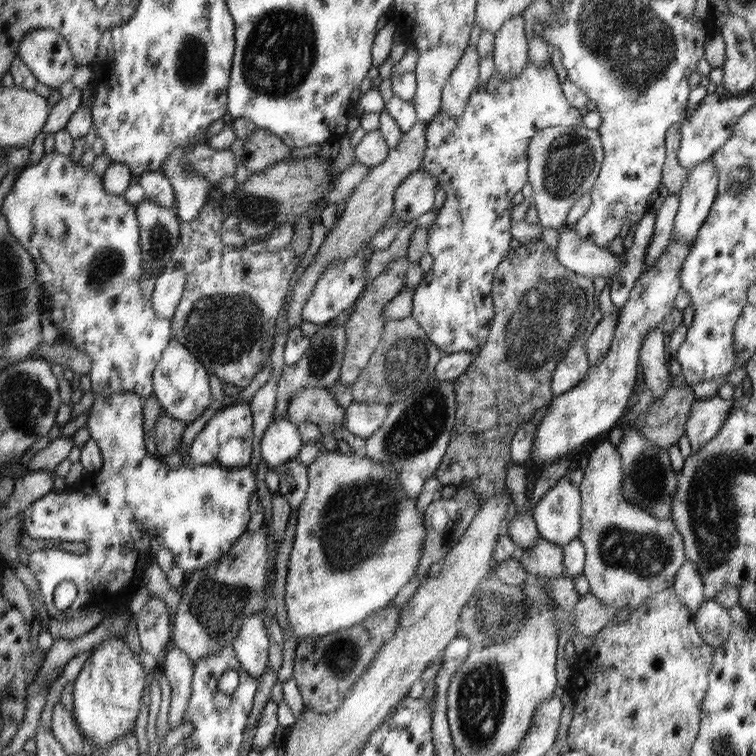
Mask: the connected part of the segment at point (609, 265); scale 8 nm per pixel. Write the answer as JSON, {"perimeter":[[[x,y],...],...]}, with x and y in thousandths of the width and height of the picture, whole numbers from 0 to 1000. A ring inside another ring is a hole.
{"perimeter":[[[761,299],[738,302],[737,344],[762,362],[784,368],[811,369],[829,348],[828,337],[817,341],[806,331],[792,328],[779,316],[770,316]]]}

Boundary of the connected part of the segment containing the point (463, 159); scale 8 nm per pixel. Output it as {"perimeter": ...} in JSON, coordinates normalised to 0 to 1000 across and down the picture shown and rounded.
{"perimeter":[[[726,75],[726,82],[720,90],[712,90],[705,86],[702,79],[697,85],[697,90],[692,93],[690,98],[687,98],[677,106],[664,106],[660,102],[660,95],[653,93],[643,115],[634,111],[628,120],[622,126],[619,135],[616,136],[615,147],[611,149],[610,156],[599,156],[581,147],[577,155],[566,161],[565,167],[565,201],[557,226],[569,230],[574,238],[577,238],[579,250],[586,250],[590,255],[590,261],[582,278],[577,278],[577,291],[574,296],[566,300],[566,336],[571,339],[573,351],[569,360],[562,361],[558,373],[548,382],[546,402],[548,407],[544,414],[544,419],[550,421],[557,433],[563,437],[563,442],[567,442],[567,447],[573,450],[577,456],[583,462],[587,468],[598,468],[608,464],[623,466],[624,468],[632,468],[638,458],[642,456],[648,439],[648,426],[653,422],[653,405],[651,394],[651,372],[656,370],[657,356],[661,354],[664,344],[672,340],[672,331],[675,331],[675,283],[677,283],[677,265],[680,259],[690,251],[690,246],[700,241],[700,196],[698,188],[704,187],[704,183],[713,175],[728,167],[763,167],[769,164],[772,148],[763,143],[757,143],[751,138],[751,132],[746,130],[743,119],[741,119],[741,103],[735,101],[735,93],[730,89],[730,82]]]}

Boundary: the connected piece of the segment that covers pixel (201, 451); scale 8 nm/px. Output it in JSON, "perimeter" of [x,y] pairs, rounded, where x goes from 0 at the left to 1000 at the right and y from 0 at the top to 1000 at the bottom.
{"perimeter":[[[304,532],[302,536],[291,540],[270,566],[259,577],[251,590],[251,607],[255,612],[292,614],[298,618],[321,618],[331,614],[333,608],[333,586],[336,574],[333,574],[333,546],[325,532]]]}

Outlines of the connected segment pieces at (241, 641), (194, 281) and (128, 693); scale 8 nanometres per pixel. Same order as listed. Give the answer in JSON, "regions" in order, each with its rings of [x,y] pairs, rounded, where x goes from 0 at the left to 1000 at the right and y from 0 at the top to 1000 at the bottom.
{"regions":[[[[341,811],[325,817],[315,843],[307,851],[319,884],[333,897],[344,899],[349,893],[349,885],[354,881],[357,847],[349,820]]],[[[275,267],[266,284],[254,294],[238,294],[235,321],[228,331],[228,344],[246,358],[246,373],[233,413],[226,422],[230,450],[249,459],[274,488],[295,508],[325,513],[341,495],[347,479],[361,466],[366,444],[365,421],[376,406],[384,369],[399,337],[386,333],[386,325],[370,333],[325,333],[321,328],[296,325],[288,307],[294,302],[294,278]]],[[[147,841],[119,862],[108,888],[98,899],[97,947],[118,985],[139,989],[161,978],[177,963],[185,942],[188,915],[193,907],[193,886],[172,862],[164,843]]]]}

